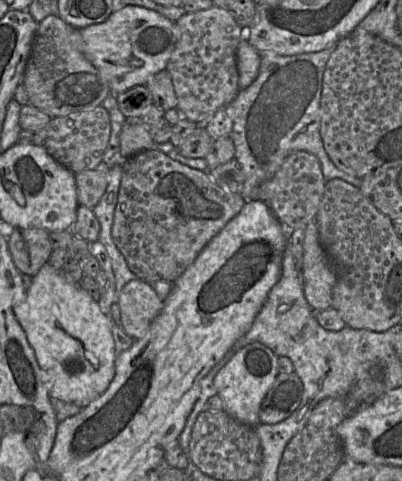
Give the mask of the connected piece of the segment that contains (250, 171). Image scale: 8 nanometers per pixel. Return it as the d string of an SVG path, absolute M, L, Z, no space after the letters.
M336 44L319 52L283 56L274 51L261 53L259 73L254 82L245 89L239 90L235 99L227 105L227 114L233 122L230 138L235 148L235 160L243 169L247 183L241 193L246 201L257 199L259 186L274 177L285 158L296 151L306 151L316 156L320 162L325 181L341 179L356 188L362 179L339 170L326 153L320 136L320 101L326 64L334 52Z

